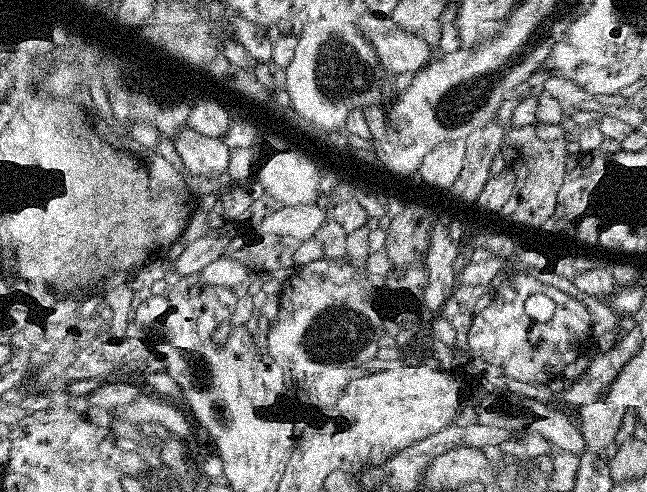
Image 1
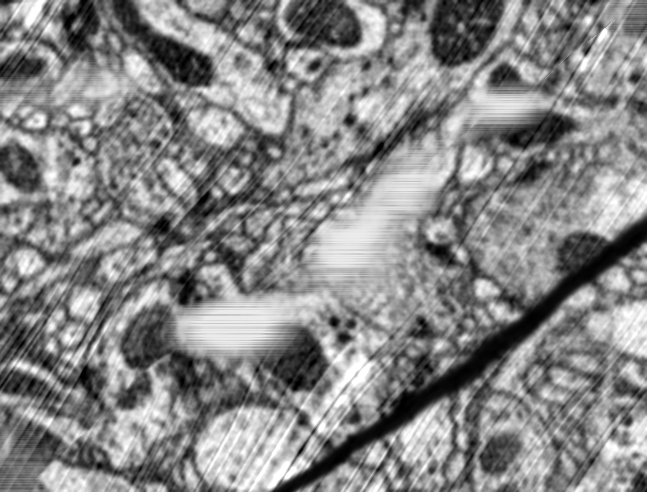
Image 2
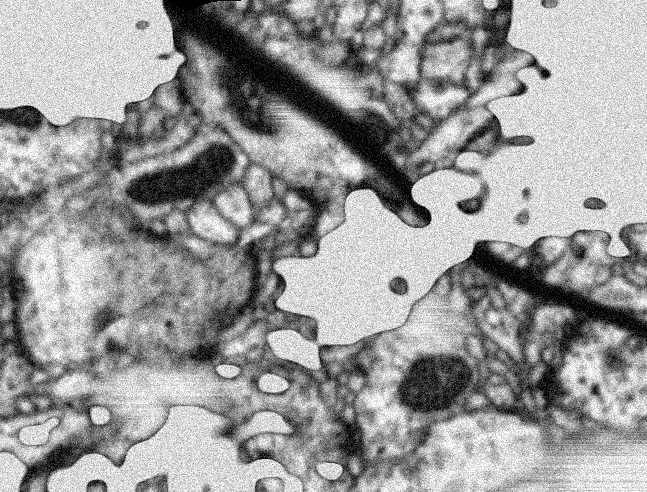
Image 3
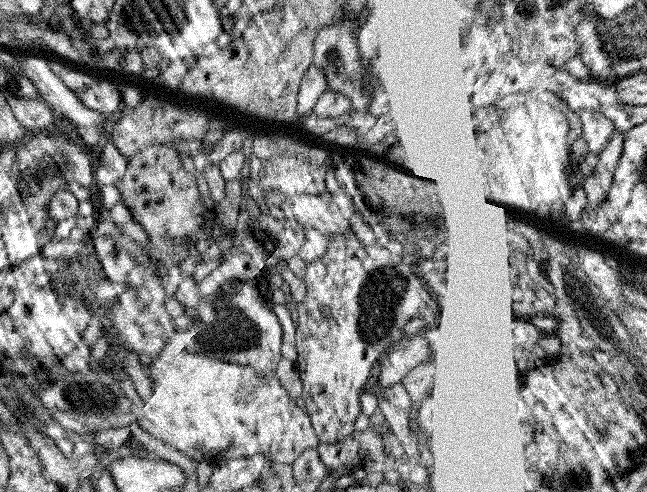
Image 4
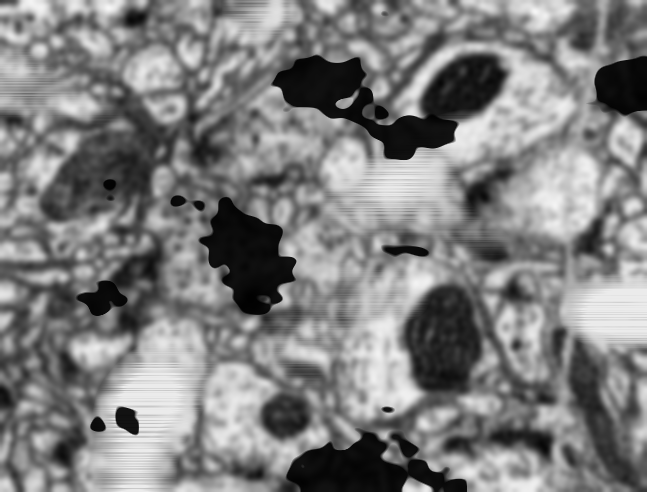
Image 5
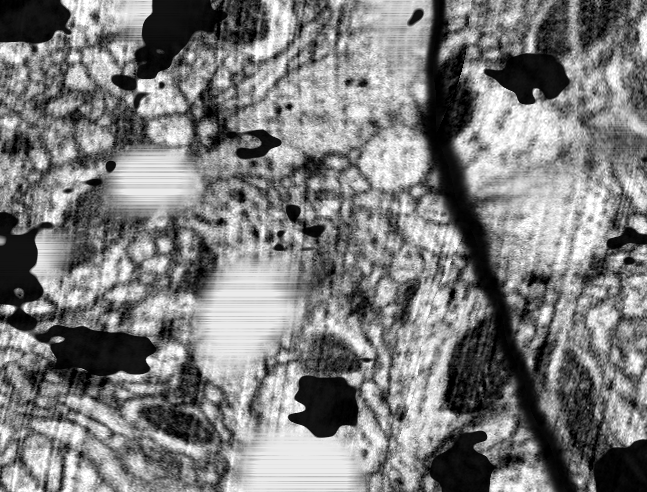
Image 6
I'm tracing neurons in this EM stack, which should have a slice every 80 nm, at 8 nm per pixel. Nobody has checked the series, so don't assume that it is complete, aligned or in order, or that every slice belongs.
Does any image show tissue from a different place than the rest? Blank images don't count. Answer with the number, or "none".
none

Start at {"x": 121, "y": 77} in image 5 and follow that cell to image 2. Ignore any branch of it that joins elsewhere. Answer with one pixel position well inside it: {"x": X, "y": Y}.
{"x": 218, "y": 128}

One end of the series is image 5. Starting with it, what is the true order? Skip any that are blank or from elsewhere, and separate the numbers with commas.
5, 6, 4, 1, 3, 2

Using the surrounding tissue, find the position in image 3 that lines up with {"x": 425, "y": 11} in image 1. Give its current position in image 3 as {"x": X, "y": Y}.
{"x": 447, "y": 62}

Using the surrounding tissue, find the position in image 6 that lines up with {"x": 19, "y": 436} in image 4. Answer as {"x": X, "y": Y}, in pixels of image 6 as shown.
{"x": 71, "y": 440}

